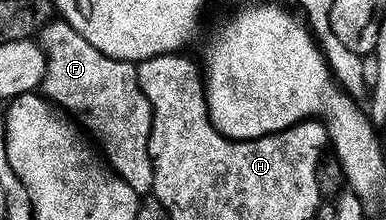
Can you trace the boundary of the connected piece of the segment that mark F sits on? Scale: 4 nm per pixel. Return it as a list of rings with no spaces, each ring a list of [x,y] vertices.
[[[62,18],[44,25],[38,43],[48,59],[42,85],[43,95],[75,117],[79,127],[95,141],[104,159],[124,179],[126,186],[130,186],[130,190],[134,190],[141,198],[147,197],[154,186],[154,166],[148,149],[152,133],[152,107],[140,85],[137,65],[102,54],[102,50],[90,46],[90,42],[86,42],[86,38],[82,38],[82,34],[78,34],[78,30],[71,28]]]

